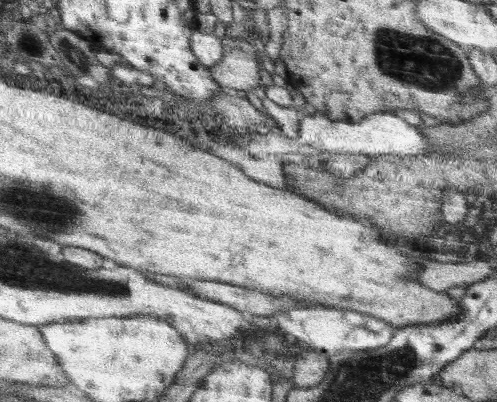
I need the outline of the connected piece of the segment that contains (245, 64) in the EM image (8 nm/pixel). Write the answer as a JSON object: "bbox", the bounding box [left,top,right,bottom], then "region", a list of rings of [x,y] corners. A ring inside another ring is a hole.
{"bbox":[211,36,261,92],"region":[[[231,36],[224,38],[225,56],[223,60],[212,66],[211,72],[214,73],[214,78],[229,92],[245,91],[252,92],[256,86],[261,84],[259,77],[259,58],[251,59],[243,58],[243,54],[239,54],[237,58],[231,54],[231,42],[236,39]]]}

